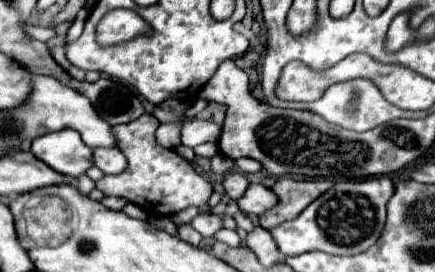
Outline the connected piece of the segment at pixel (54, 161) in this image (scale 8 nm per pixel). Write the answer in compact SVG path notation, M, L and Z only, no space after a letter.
M74 130L38 136L32 140L30 152L38 160L46 162L52 170L70 178L78 178L94 166L92 148L86 148L86 144L82 144L82 138Z

